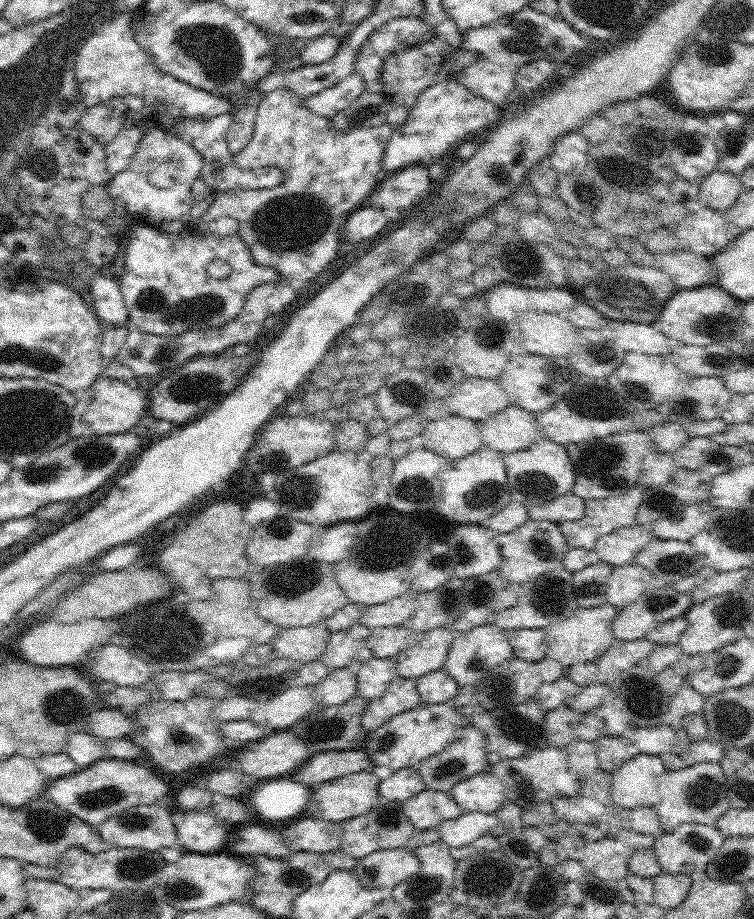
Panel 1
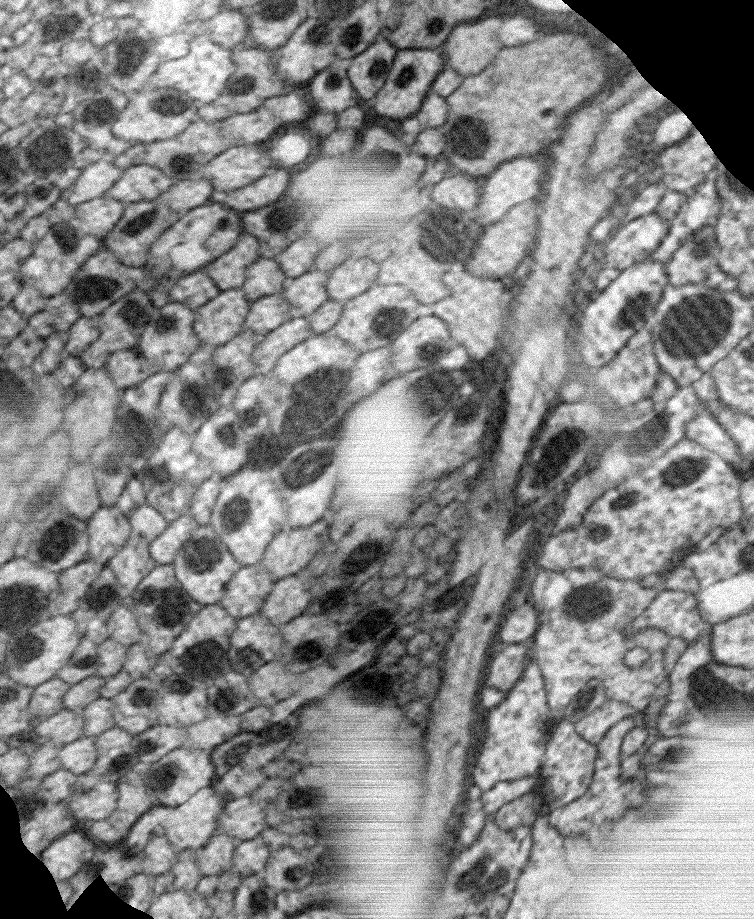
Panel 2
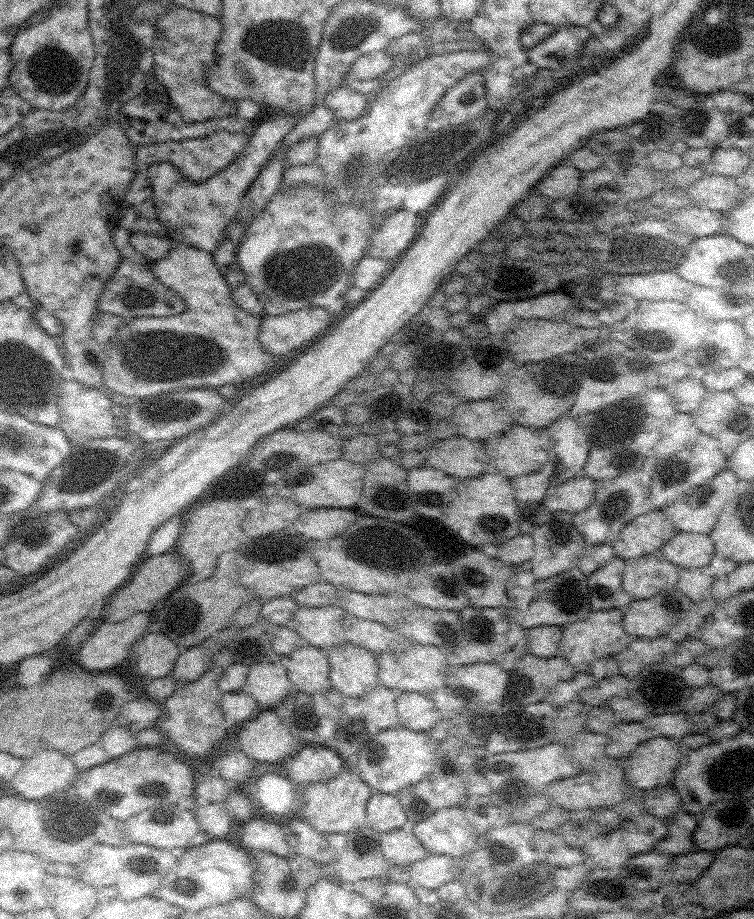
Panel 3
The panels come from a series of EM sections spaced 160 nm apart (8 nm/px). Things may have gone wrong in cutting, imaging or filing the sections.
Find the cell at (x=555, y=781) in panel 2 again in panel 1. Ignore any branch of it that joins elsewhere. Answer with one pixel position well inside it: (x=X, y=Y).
(x=394, y=36)

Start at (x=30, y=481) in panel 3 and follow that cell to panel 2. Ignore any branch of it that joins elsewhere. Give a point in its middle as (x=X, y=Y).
(x=695, y=260)

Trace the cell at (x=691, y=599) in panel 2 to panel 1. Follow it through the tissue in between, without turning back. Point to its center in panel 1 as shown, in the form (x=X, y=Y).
(x=208, y=136)

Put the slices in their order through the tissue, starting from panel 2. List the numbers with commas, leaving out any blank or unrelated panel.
2, 1, 3

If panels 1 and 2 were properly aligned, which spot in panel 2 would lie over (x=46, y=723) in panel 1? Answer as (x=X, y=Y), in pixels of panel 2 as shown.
(x=472, y=117)

